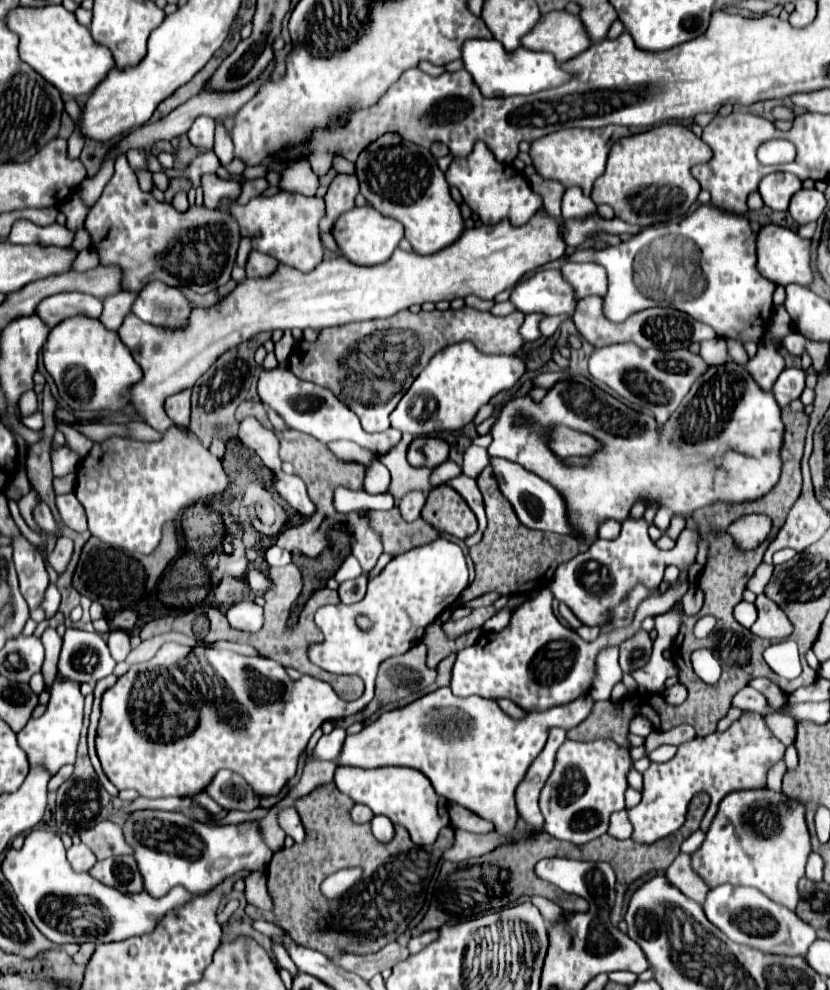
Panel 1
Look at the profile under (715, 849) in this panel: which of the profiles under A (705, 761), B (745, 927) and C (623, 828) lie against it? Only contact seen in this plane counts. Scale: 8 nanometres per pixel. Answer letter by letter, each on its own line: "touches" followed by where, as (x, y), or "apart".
A: touches (725, 796)
B: touches (759, 891)
C: apart

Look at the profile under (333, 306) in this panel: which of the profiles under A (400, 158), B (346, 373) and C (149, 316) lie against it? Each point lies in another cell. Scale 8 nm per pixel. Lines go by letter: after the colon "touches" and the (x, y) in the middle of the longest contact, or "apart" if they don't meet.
A: touches (442, 249)
B: touches (359, 321)
C: touches (159, 327)

